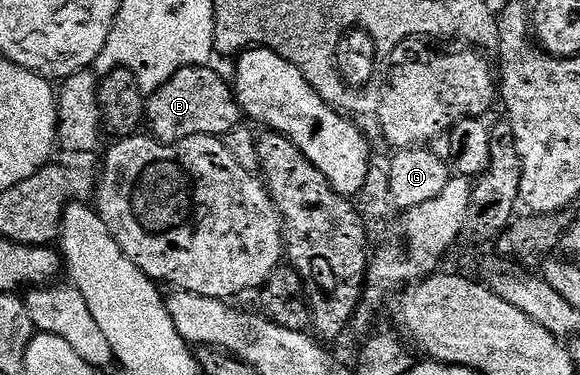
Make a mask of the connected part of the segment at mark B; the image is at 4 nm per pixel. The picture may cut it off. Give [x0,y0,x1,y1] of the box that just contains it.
[147,66,243,142]

